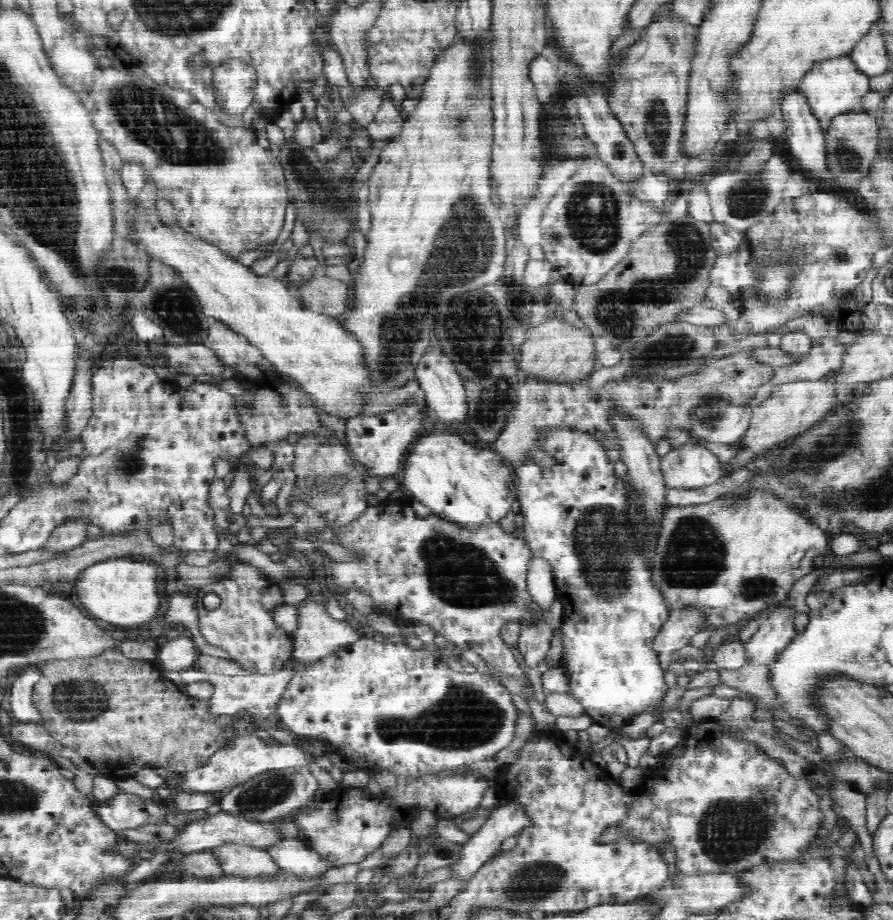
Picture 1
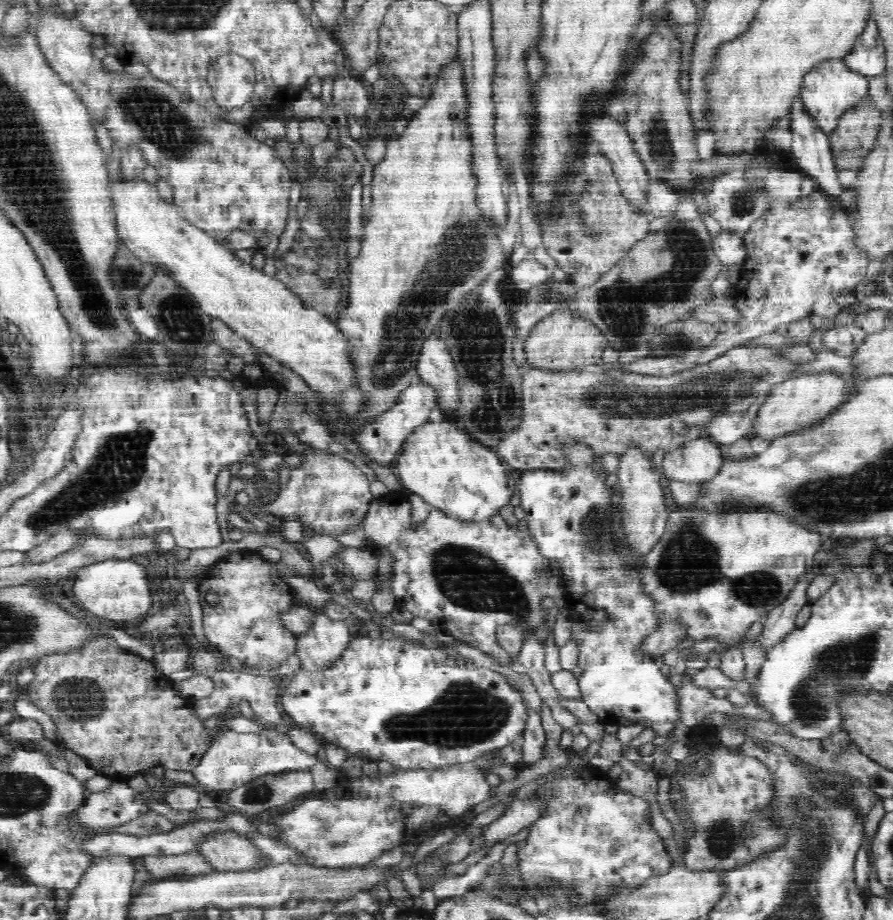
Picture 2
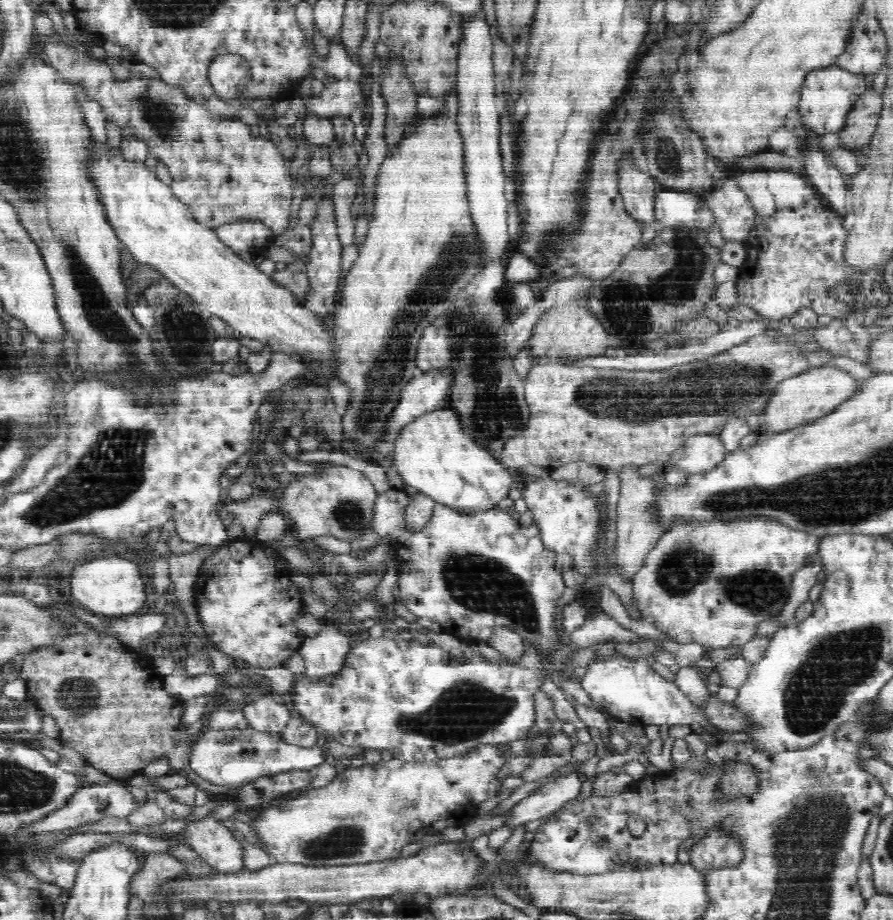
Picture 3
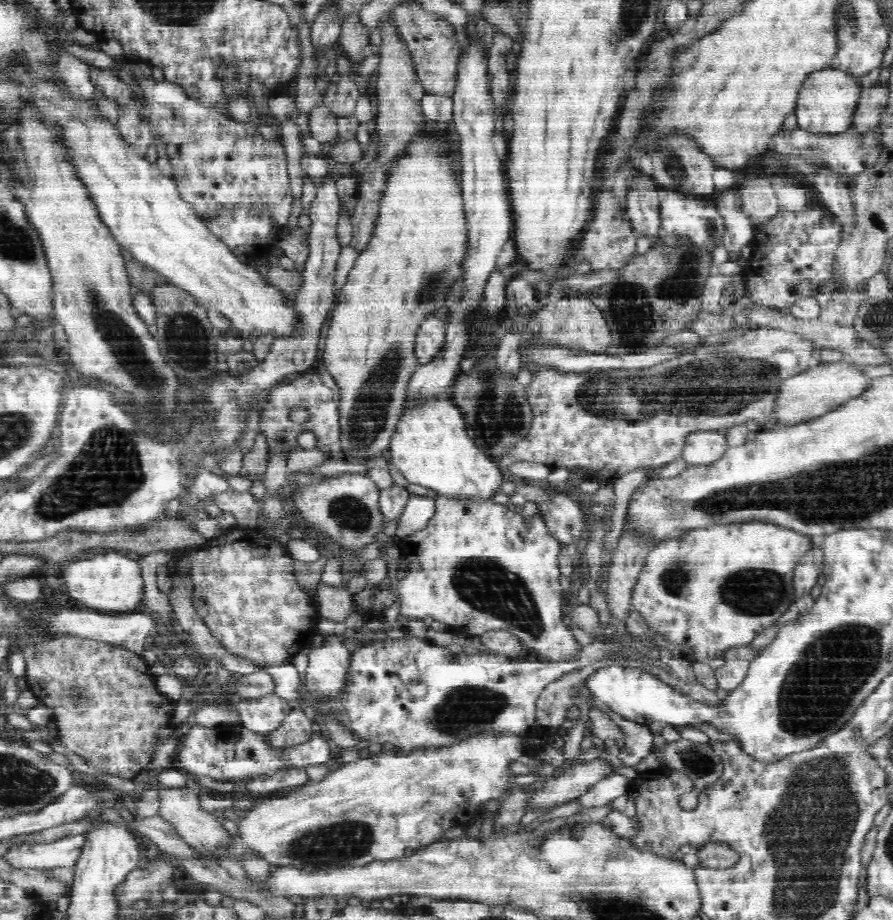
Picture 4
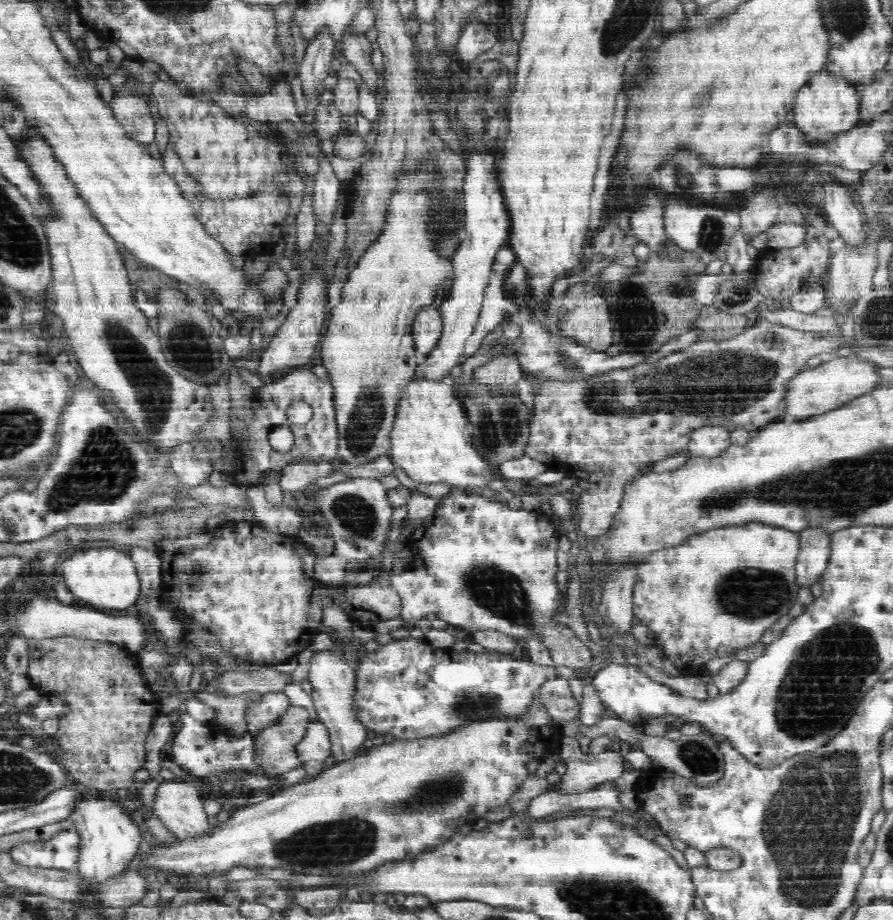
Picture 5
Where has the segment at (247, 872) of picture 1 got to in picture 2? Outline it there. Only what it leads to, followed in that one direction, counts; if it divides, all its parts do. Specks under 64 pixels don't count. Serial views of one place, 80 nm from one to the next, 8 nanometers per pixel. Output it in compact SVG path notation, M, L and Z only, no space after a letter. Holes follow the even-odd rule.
M215 827L198 838L194 852L214 871L244 871L262 869L262 855L246 836Z

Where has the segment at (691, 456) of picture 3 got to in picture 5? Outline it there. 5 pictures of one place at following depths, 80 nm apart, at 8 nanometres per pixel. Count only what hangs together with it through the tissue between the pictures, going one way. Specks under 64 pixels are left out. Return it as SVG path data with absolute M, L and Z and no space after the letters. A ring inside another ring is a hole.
M700 426L690 433L687 450L691 456L714 456L731 445L730 435L734 428L728 426Z

